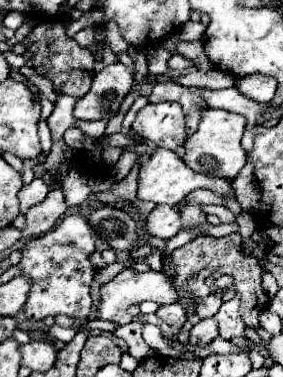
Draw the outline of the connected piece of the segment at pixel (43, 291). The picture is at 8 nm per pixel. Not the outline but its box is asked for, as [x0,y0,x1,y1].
[19,214,95,320]

